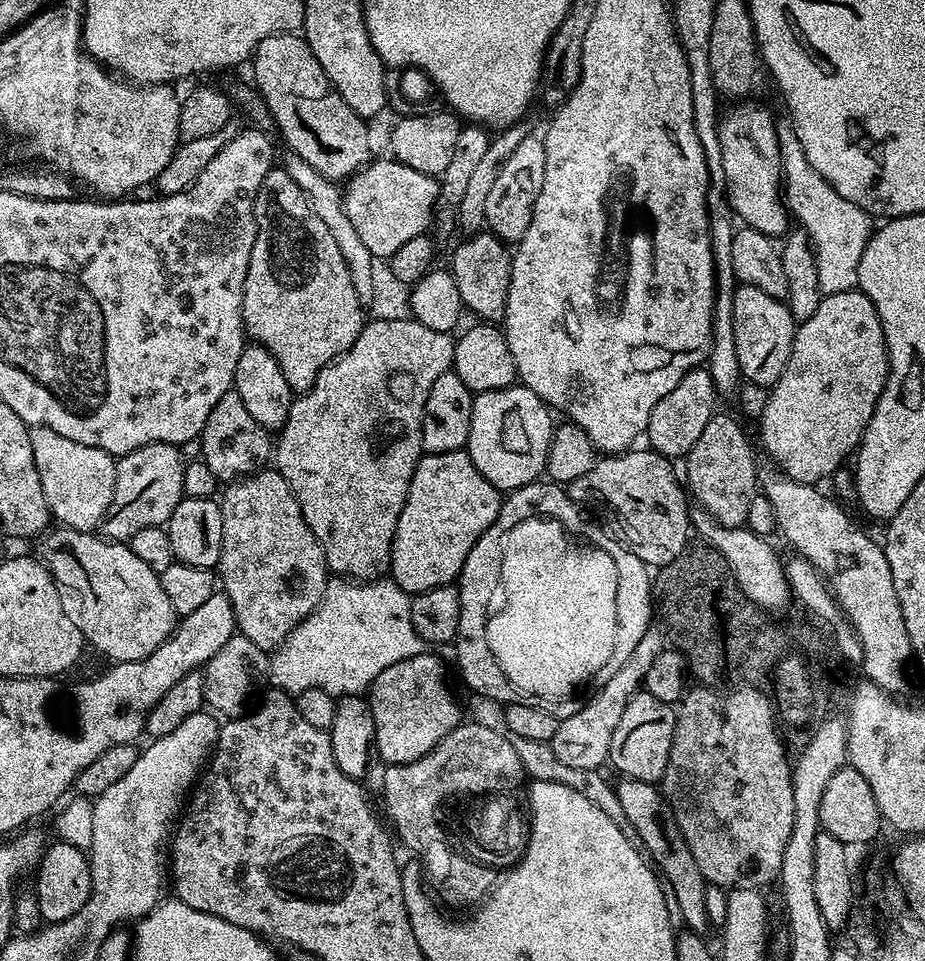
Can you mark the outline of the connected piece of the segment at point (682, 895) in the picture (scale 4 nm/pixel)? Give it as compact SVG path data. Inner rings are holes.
M624 778L619 782L621 784L617 783L615 789L623 813L642 838L647 859L654 865L655 871L662 880L670 882L682 912L683 927L690 932L707 933L710 928L706 912L706 890L709 883L702 870L698 870L698 862L674 818L672 807L664 799L663 791L656 784L647 784L641 780Z

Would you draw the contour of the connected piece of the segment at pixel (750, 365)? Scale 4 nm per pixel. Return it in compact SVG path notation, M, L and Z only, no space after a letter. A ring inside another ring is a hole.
M740 284L734 294L734 346L738 350L741 377L749 384L771 389L782 378L794 346L798 322L787 303L770 298L763 290Z

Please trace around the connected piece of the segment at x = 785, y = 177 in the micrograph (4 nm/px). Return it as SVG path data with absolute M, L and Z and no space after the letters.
M777 123L776 132L780 135L782 195L789 213L800 219L799 227L812 239L820 291L824 296L851 292L858 285L862 250L866 250L866 242L874 231L873 217L854 206L854 202L846 202L846 198L842 198L842 194L838 194L838 190L834 190L834 186L830 186L830 182L826 182L826 178L822 178L822 174L810 166L810 162L806 162L802 142L798 142L791 123Z

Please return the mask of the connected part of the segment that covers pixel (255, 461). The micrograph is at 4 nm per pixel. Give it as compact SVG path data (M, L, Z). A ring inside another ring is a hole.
M235 390L222 394L214 410L210 410L210 418L206 418L206 426L200 431L198 440L200 444L199 455L210 466L216 475L217 481L235 482L257 470L263 469L269 463L274 452L274 440L269 429L263 428L254 422L250 410L238 398Z

